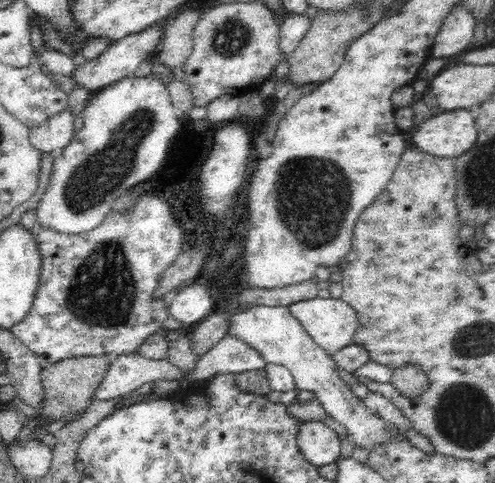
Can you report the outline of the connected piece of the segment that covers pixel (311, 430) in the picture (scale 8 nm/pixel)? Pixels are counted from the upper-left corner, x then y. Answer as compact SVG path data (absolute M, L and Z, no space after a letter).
M304 421L296 435L296 446L308 462L317 467L332 464L340 457L338 433L321 421Z

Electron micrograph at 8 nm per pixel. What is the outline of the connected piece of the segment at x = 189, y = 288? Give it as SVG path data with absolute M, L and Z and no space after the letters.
M193 282L181 288L169 306L171 316L186 326L202 322L214 309L208 288Z

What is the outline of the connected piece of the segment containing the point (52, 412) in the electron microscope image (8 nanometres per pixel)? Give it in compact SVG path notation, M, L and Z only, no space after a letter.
M78 356L78 358L68 358L57 361L42 369L41 379L44 389L43 403L41 407L36 407L37 416L44 419L55 418L56 422L68 422L72 414L82 412L94 399L94 392L98 390L109 364L113 357L102 356Z

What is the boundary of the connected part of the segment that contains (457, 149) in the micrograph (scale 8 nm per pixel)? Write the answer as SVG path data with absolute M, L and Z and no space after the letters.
M475 110L443 111L424 120L411 132L410 145L440 158L456 158L478 138Z

